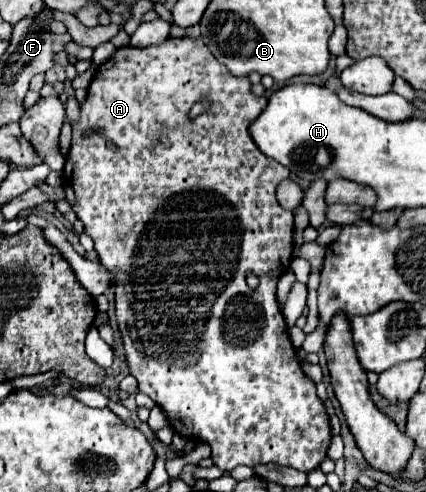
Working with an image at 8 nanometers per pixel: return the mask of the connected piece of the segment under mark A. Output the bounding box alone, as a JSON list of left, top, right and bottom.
[63,38,331,472]

